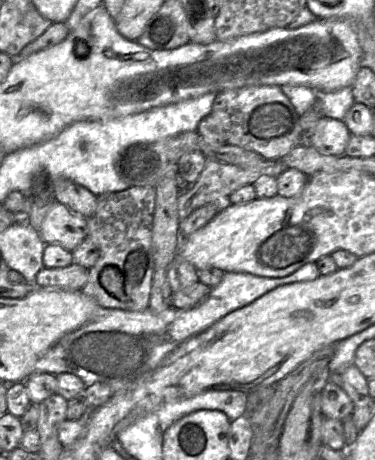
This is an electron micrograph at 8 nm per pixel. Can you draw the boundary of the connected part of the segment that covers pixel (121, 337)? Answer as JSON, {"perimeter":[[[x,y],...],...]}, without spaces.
{"perimeter":[[[315,262],[306,263],[290,275],[284,277],[264,277],[244,272],[225,272],[222,280],[210,289],[208,296],[197,306],[189,309],[173,308],[171,306],[162,312],[154,312],[149,308],[140,311],[97,308],[88,322],[62,336],[36,362],[34,373],[47,372],[51,374],[72,373],[78,376],[86,387],[102,382],[108,384],[114,392],[135,389],[140,382],[155,371],[169,353],[188,338],[197,335],[228,313],[244,307],[267,292],[283,285],[311,281],[321,273]]]}

